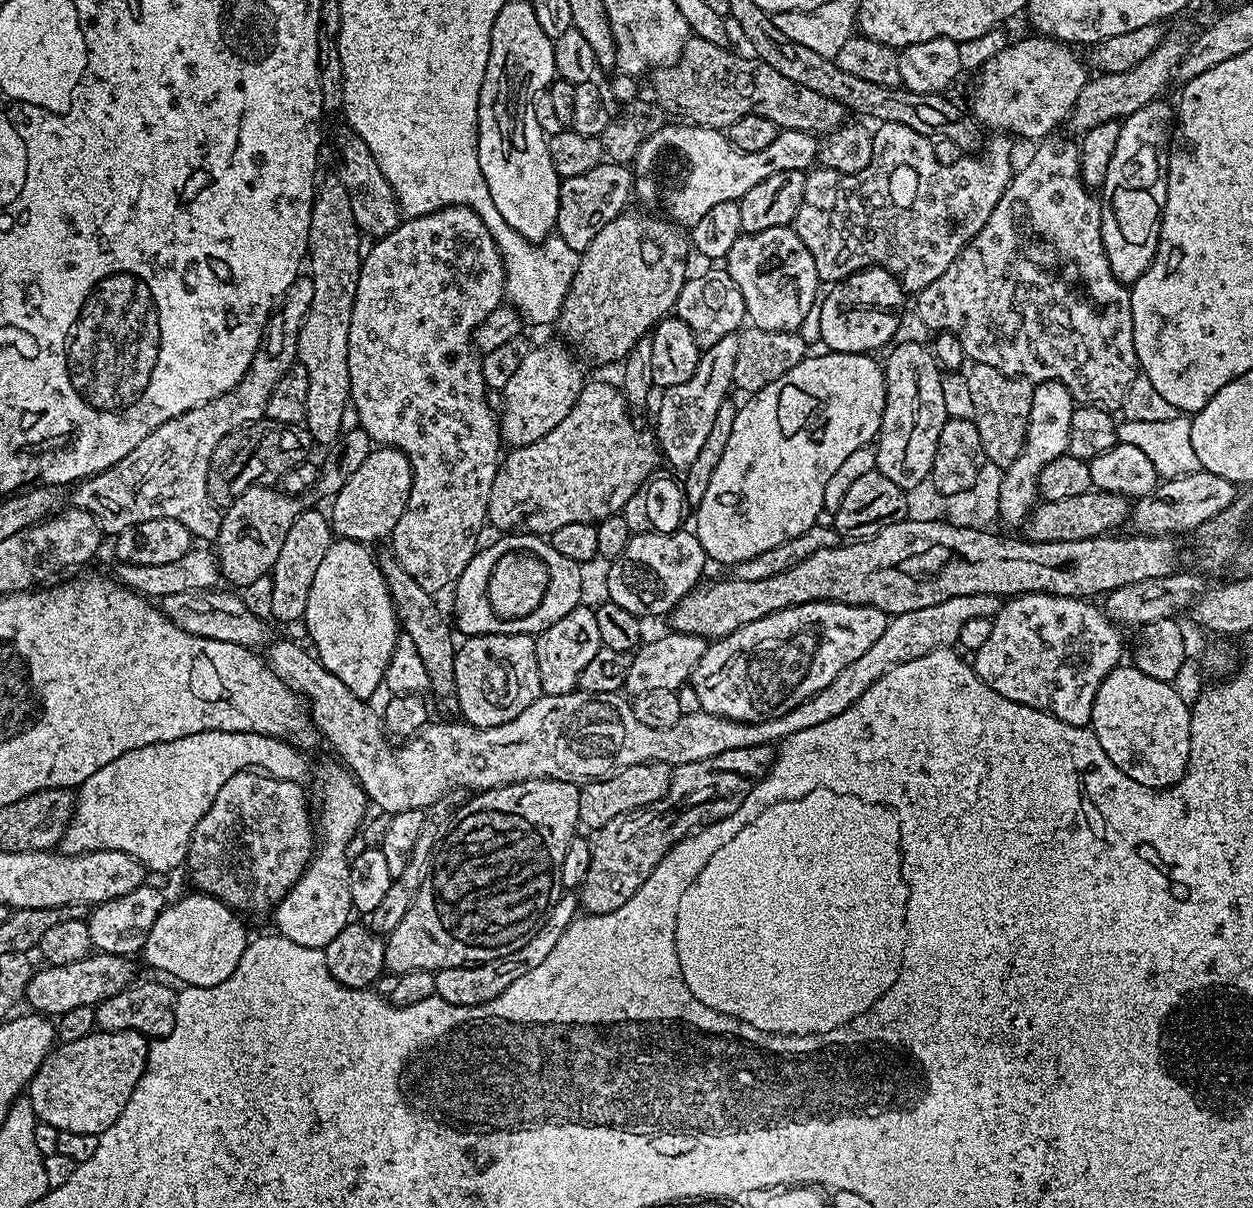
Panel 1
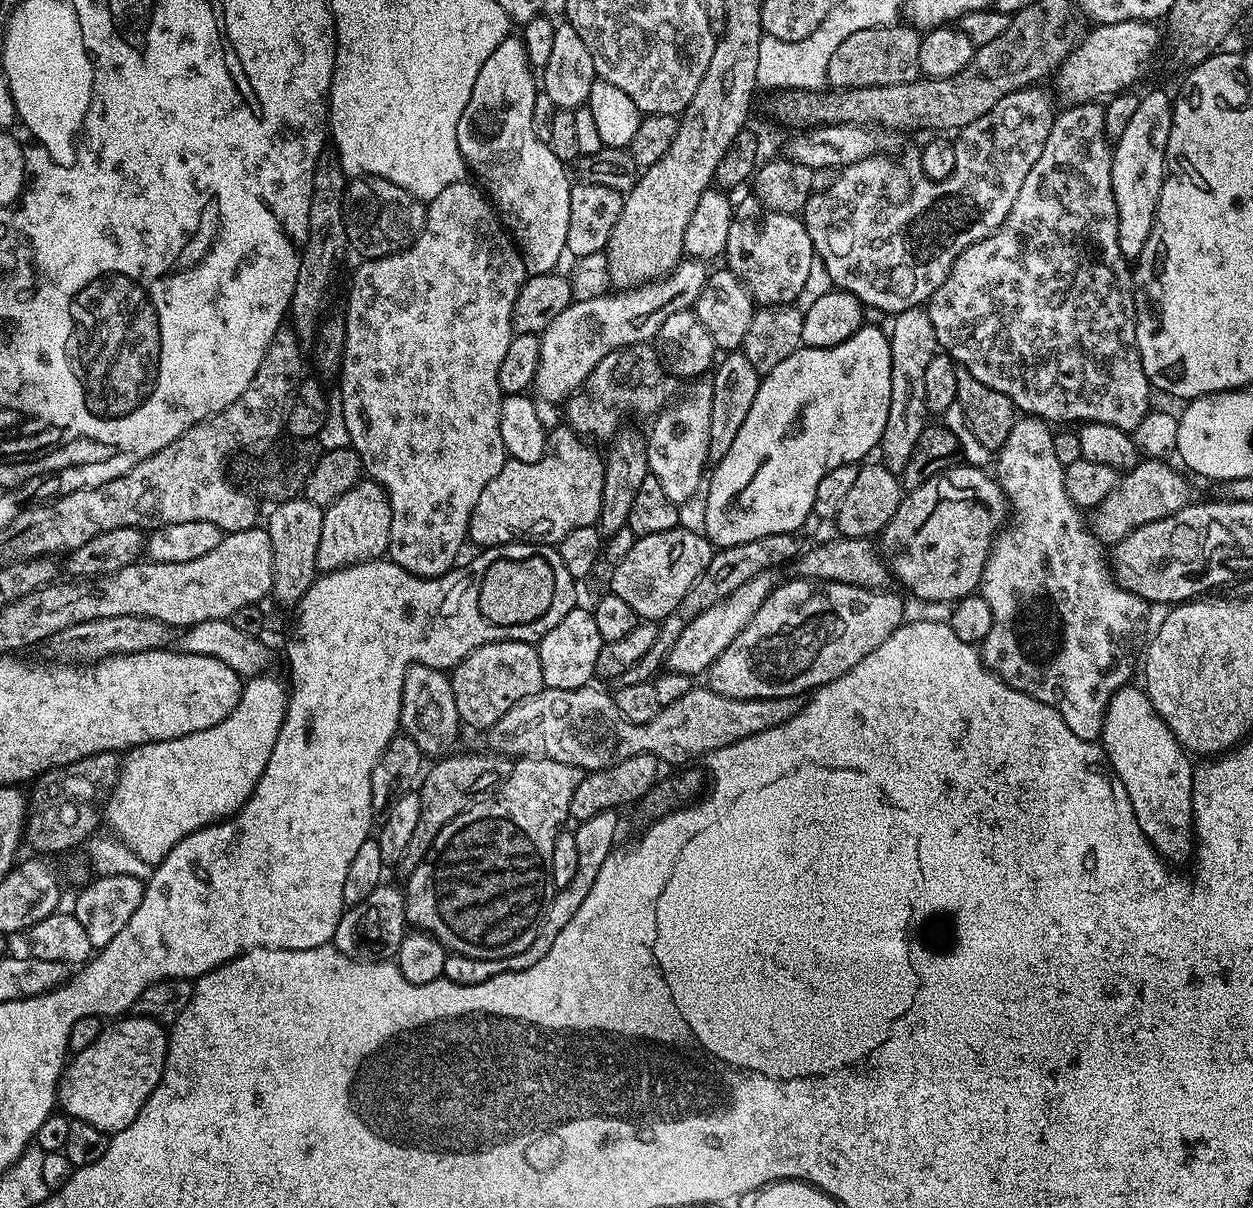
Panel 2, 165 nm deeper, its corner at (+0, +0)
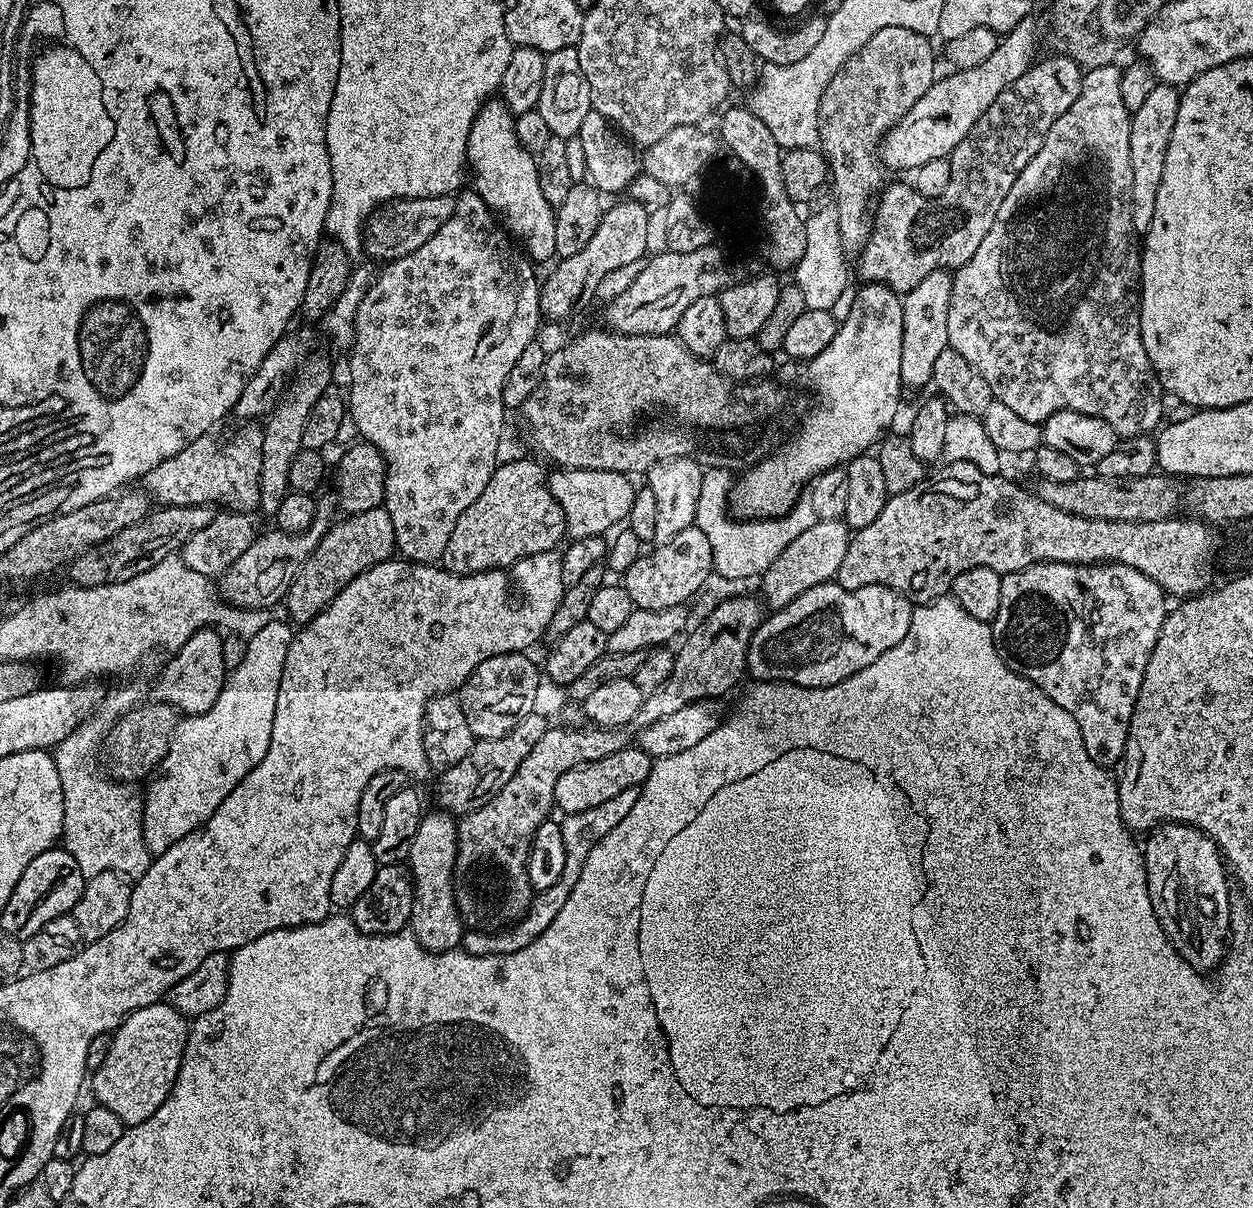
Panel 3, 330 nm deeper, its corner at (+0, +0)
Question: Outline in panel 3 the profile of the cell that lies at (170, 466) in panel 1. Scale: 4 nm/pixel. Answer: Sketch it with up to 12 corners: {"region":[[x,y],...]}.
{"region":[[263,431],[200,436],[147,472],[160,506],[260,507]]}

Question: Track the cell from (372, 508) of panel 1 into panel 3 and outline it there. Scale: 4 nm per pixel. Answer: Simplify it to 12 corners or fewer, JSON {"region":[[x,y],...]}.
{"region":[[382,506],[331,525],[288,588],[309,624],[350,581],[393,555]]}

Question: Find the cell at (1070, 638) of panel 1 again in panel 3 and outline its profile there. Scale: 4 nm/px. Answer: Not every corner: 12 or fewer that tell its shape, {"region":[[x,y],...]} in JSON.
{"region":[[1125,564],[1006,572],[994,646],[1124,759],[1166,593]]}

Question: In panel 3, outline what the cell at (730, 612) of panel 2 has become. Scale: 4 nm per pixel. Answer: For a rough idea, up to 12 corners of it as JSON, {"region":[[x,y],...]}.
{"region":[[817,520],[764,572],[772,610],[835,581],[850,529]]}

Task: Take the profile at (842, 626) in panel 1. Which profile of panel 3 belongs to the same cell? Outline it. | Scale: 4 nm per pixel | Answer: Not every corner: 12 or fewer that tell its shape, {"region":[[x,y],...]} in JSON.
{"region":[[819,584],[752,635],[747,675],[803,688],[861,672],[910,630],[881,584]]}

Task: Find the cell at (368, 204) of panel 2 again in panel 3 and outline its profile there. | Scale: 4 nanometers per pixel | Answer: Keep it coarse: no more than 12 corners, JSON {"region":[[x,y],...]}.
{"region":[[448,194],[389,200],[368,217],[363,251],[414,254],[456,212]]}

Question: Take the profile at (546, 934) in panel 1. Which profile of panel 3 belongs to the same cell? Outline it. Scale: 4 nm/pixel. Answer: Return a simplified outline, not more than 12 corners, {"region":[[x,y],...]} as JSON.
{"region":[[639,788],[559,821],[562,878],[499,930],[465,931],[463,951],[514,954],[562,910],[586,854],[638,802]]}

